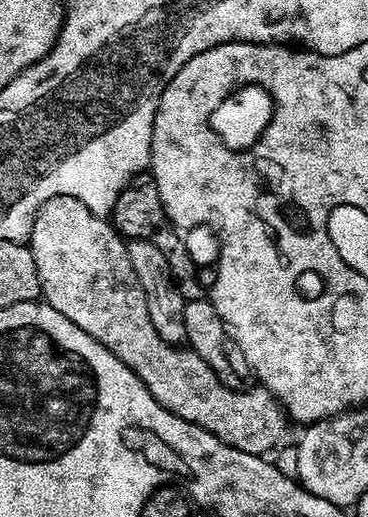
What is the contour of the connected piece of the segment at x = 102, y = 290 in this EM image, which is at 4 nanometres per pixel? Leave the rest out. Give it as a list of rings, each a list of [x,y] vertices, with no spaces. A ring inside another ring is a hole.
[[[71,195],[52,197],[38,209],[27,244],[35,255],[35,267],[39,267],[41,297],[45,304],[55,307],[59,315],[71,319],[75,327],[87,331],[91,339],[111,350],[143,383],[143,387],[151,391],[151,395],[163,408],[179,419],[187,419],[187,423],[203,427],[203,431],[211,431],[211,435],[239,451],[269,455],[282,444],[281,436],[285,433],[285,425],[287,426],[287,414],[268,389],[227,387],[192,349],[168,345],[159,331],[155,331],[151,315],[147,315],[147,299],[143,295],[143,287],[139,287],[139,279],[135,279],[135,271],[131,267],[126,238],[106,218],[95,215],[89,206]]]

